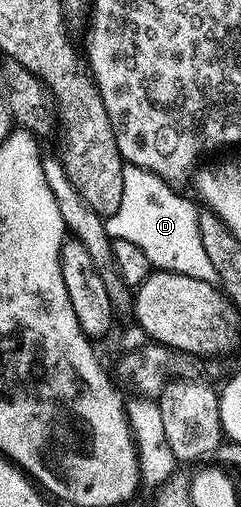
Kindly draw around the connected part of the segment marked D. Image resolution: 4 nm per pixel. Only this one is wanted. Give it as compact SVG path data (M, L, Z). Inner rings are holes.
M124 163L121 206L106 217L107 232L112 241L125 239L142 248L156 269L214 281L213 262L209 262L209 254L205 254L201 243L200 209L175 191L179 190L149 168Z

